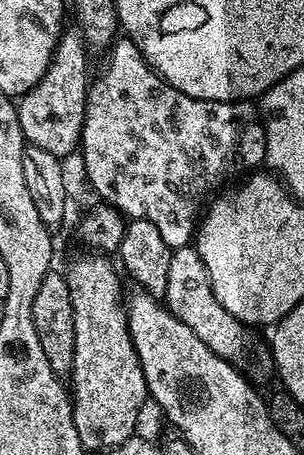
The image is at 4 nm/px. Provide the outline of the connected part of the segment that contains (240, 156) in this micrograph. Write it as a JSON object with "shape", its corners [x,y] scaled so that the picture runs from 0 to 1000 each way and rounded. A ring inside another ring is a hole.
{"shape":[[[421,84],[375,88],[352,121],[345,152],[303,169],[280,207],[280,266],[260,319],[280,387],[332,429],[322,433],[388,457],[401,475],[497,488],[563,549],[618,545],[641,519],[641,495],[681,442],[717,420],[711,413],[737,396],[789,378],[816,380],[832,374],[816,369],[868,354],[872,275],[862,257],[829,226],[803,220],[658,220],[576,198],[533,176],[470,127],[444,92]]]}

